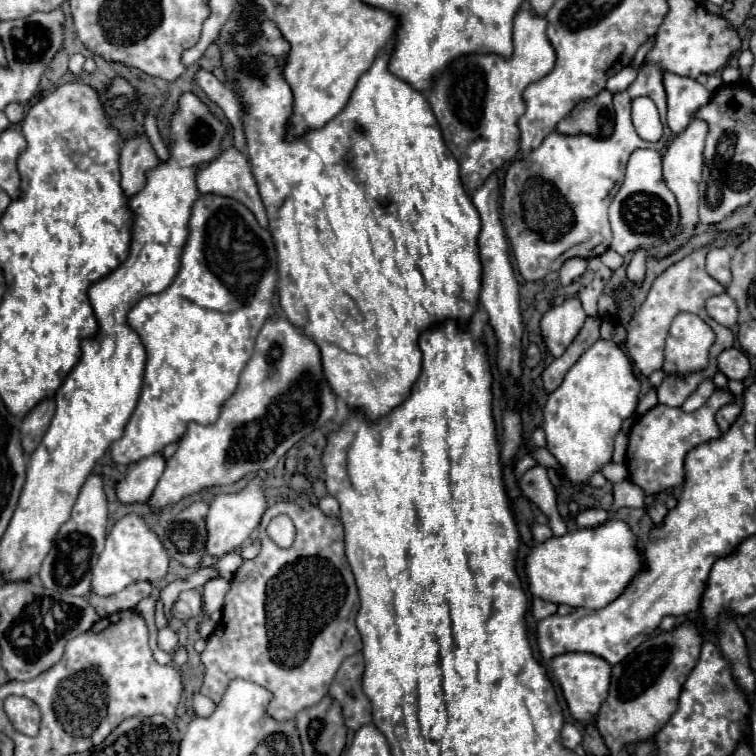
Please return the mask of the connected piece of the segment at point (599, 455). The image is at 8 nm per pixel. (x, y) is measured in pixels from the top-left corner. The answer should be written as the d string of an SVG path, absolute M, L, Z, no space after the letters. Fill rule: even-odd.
M597 340L565 374L563 384L547 396L543 406L547 450L561 464L561 476L573 486L589 484L589 478L611 462L613 438L623 420L635 414L639 388L625 352L615 342Z

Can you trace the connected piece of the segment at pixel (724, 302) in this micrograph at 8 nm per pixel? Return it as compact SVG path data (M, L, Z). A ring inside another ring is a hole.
M719 294L715 298L709 298L707 300L707 312L711 314L711 318L727 328L731 328L735 322L737 322L737 306L735 302L727 296L727 294Z

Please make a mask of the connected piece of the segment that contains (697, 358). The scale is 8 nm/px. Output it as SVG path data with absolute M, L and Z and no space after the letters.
M677 314L665 344L665 360L687 364L689 368L705 368L715 332L695 314Z

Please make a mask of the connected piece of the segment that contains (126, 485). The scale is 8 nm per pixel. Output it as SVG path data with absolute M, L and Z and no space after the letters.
M159 454L143 458L129 466L127 478L115 484L115 496L121 504L143 504L149 500L153 488L157 486L165 468L165 460Z

